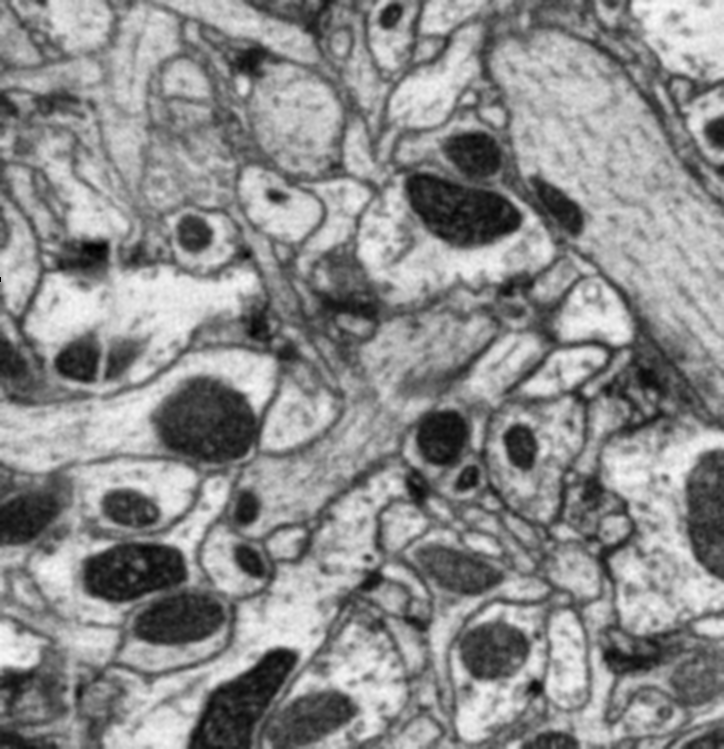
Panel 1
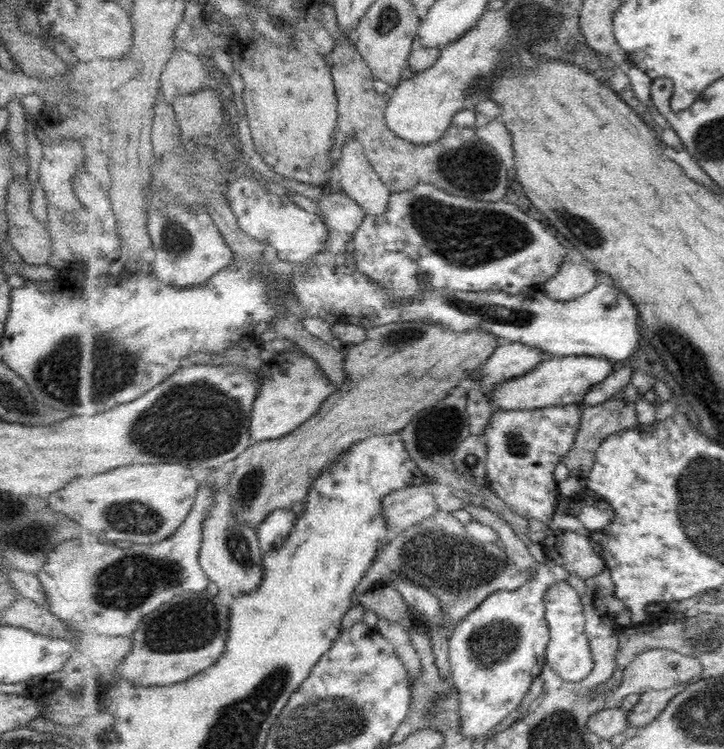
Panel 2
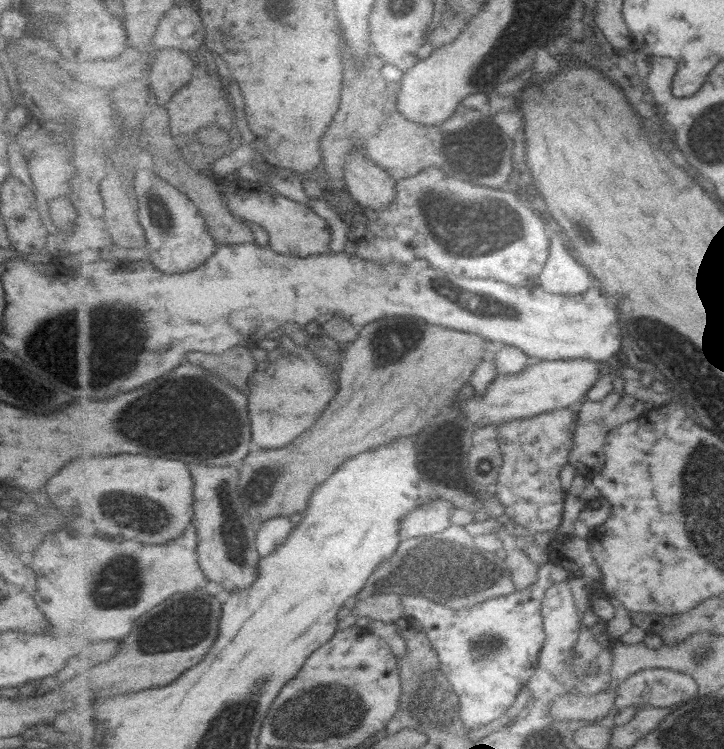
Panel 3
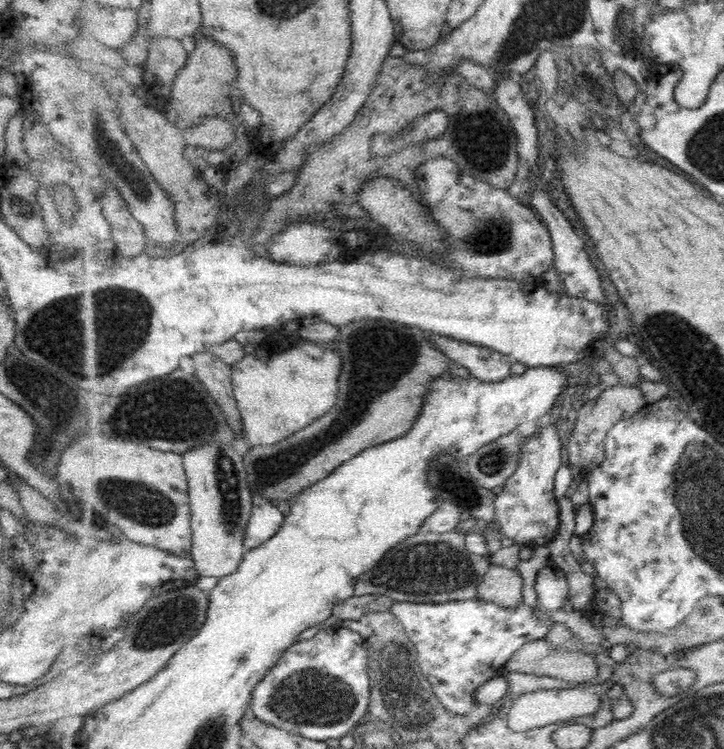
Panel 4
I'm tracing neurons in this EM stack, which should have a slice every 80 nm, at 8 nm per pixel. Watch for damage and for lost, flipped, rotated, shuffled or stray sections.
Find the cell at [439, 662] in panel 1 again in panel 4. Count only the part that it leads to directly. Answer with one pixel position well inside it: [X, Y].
[426, 568]

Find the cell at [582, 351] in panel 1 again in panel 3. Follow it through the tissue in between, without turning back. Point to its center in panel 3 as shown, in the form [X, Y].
[546, 386]

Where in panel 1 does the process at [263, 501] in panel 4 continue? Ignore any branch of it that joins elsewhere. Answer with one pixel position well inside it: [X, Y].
[288, 543]

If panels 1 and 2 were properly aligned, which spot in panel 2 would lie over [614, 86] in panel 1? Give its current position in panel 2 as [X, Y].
[605, 95]

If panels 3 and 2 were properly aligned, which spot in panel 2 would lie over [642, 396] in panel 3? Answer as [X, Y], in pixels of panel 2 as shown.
[639, 402]

